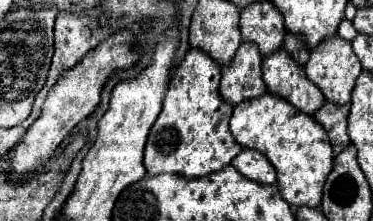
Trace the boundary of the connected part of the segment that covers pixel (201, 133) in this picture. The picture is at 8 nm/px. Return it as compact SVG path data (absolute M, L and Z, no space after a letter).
M198 48L188 50L180 66L174 70L166 98L162 102L162 112L154 122L146 142L144 166L150 176L168 172L182 174L186 178L200 178L222 170L242 150L228 128L232 106L222 102L222 96L218 94L218 82L220 64Z

